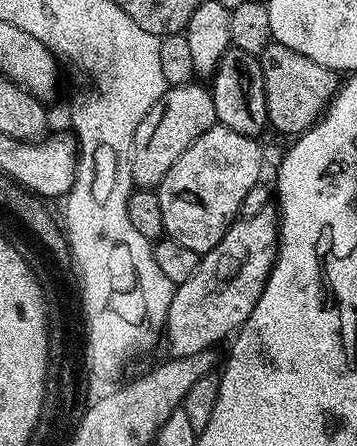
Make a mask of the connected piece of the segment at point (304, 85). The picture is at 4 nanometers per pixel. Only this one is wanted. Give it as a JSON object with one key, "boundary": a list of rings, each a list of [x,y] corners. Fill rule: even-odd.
{"boundary":[[[273,41],[258,56],[258,64],[264,81],[267,124],[282,135],[300,135],[315,122],[335,92],[335,72],[324,65],[316,65],[314,59],[304,57],[296,49],[288,49],[288,45]]]}

